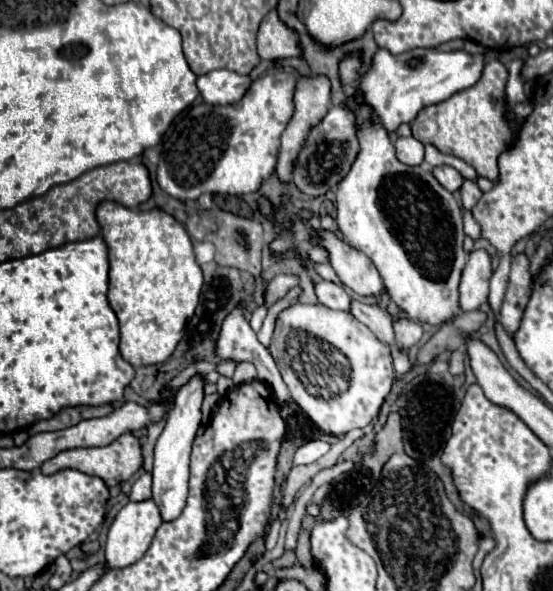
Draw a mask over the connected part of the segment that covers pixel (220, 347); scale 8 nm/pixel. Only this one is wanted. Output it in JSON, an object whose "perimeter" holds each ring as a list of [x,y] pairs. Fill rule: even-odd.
{"perimeter":[[[236,305],[222,321],[222,327],[220,327],[220,333],[218,333],[218,339],[216,339],[216,355],[220,359],[230,359],[230,361],[250,361],[256,365],[258,369],[258,379],[264,381],[270,389],[272,389],[272,397],[276,397],[278,403],[286,403],[290,399],[290,393],[280,377],[280,371],[276,367],[276,363],[272,361],[272,355],[270,351],[260,345],[260,341],[256,339],[256,333],[252,331],[252,327],[248,325],[248,321],[244,319],[244,311],[242,311],[242,305]]]}

